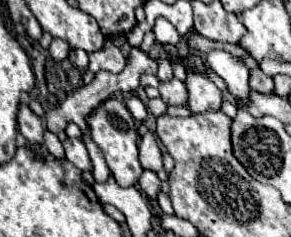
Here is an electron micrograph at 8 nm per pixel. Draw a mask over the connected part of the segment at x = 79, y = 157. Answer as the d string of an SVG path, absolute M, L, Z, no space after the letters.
M68 138L64 142L64 150L66 150L66 160L70 160L76 168L80 168L82 172L92 172L92 162L82 140Z

